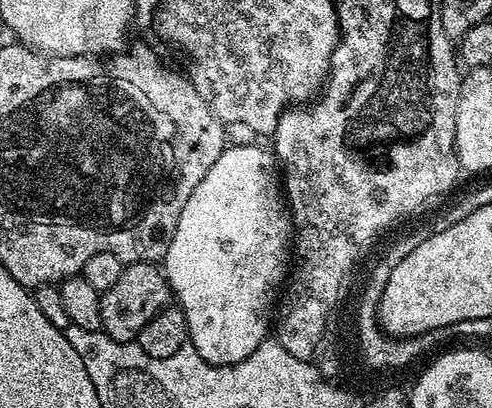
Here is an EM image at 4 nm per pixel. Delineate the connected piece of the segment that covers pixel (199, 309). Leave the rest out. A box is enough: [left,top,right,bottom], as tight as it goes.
[162,145,294,367]

